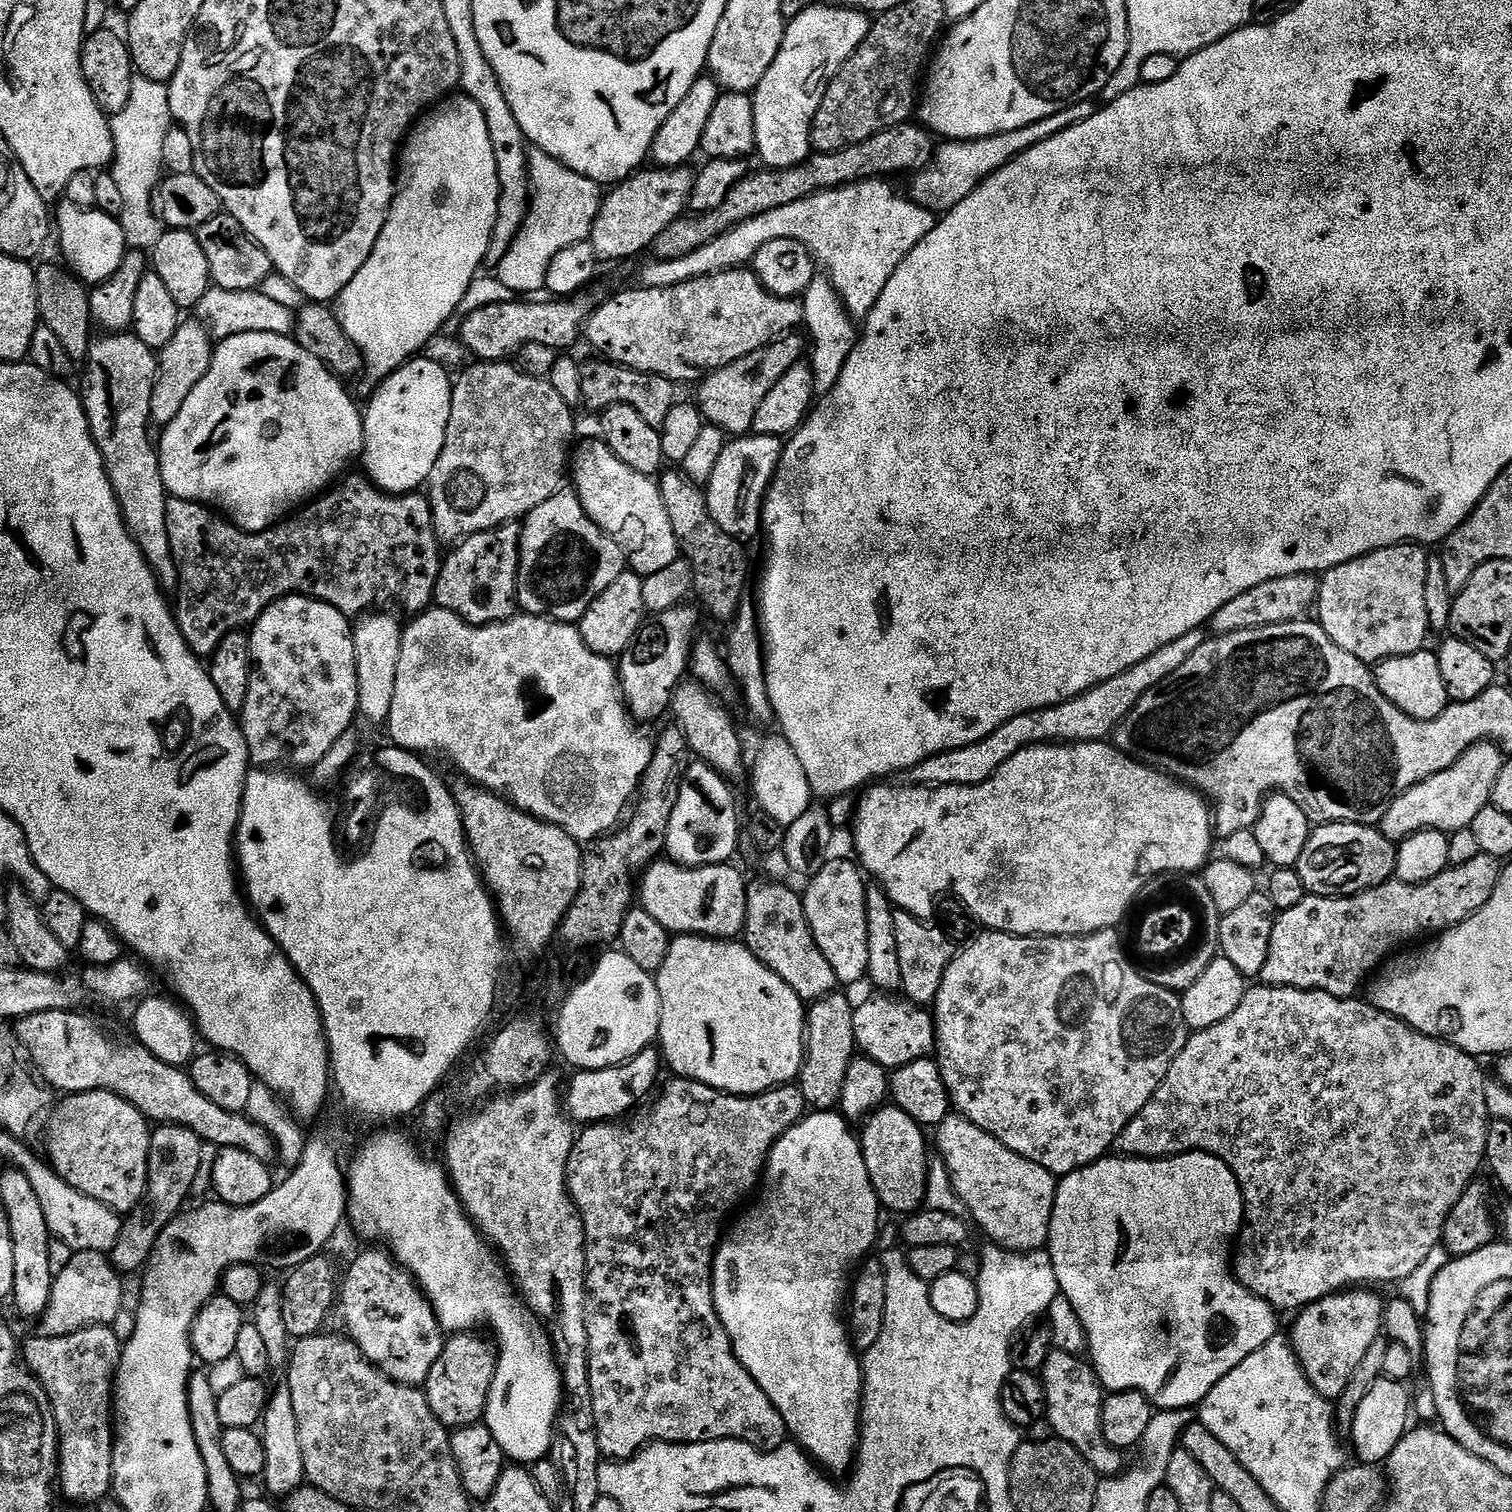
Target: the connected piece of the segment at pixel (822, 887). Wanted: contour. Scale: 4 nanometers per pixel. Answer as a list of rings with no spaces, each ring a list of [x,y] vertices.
[[[829,859],[809,880],[808,889],[803,889],[802,899],[806,918],[810,930],[814,934],[814,942],[818,942],[818,950],[826,954],[826,962],[830,962],[830,970],[834,970],[837,981],[841,985],[856,984],[862,981],[868,974],[868,963],[870,962],[870,946],[866,934],[866,894],[868,888],[864,880],[866,876],[855,863],[848,860]]]

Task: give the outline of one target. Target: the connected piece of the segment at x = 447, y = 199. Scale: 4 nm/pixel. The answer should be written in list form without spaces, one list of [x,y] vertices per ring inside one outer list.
[[[453,94],[429,108],[409,131],[402,145],[402,160],[403,184],[396,195],[392,197],[392,205],[382,226],[382,232],[378,234],[378,242],[374,242],[374,250],[370,254],[370,258],[366,258],[362,270],[358,270],[358,274],[354,274],[352,281],[341,290],[340,295],[334,301],[334,311],[338,322],[346,330],[346,334],[352,340],[352,345],[360,349],[363,371],[365,373],[368,371],[368,376],[373,382],[384,380],[390,374],[398,371],[401,366],[407,364],[409,360],[419,357],[423,353],[420,351],[443,330],[444,323],[459,310],[460,303],[468,296],[468,287],[471,286],[476,271],[484,264],[486,250],[490,246],[490,238],[494,230],[494,222],[498,218],[500,183],[498,182],[498,162],[494,162],[494,142],[490,142],[490,130],[486,130],[486,114],[482,114],[478,102],[474,102],[469,96]]]

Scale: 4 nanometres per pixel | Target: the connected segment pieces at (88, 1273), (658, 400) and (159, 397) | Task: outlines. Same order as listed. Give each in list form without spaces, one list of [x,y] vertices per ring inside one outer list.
[[[78,1252],[62,1274],[54,1277],[50,1302],[38,1321],[41,1336],[65,1336],[92,1324],[115,1325],[124,1304],[124,1284],[121,1273],[116,1271],[111,1259],[103,1252]]]
[[[592,358],[589,364],[580,364],[580,404],[588,407],[593,414],[606,411],[610,406],[625,404],[634,406],[642,414],[645,422],[660,429],[666,422],[666,414],[678,402],[677,385],[661,376],[651,376],[649,372],[639,372],[621,364],[612,364],[603,358]]]
[[[185,319],[170,338],[165,348],[159,349],[156,361],[156,385],[154,386],[154,398],[150,398],[150,410],[152,411],[151,423],[153,425],[166,426],[182,410],[182,402],[190,398],[190,390],[202,382],[206,370],[212,365],[214,351],[214,337],[207,326],[200,323],[199,319]]]

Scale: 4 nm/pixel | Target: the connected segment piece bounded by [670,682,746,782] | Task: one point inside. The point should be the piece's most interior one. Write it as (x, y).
(712, 737)

